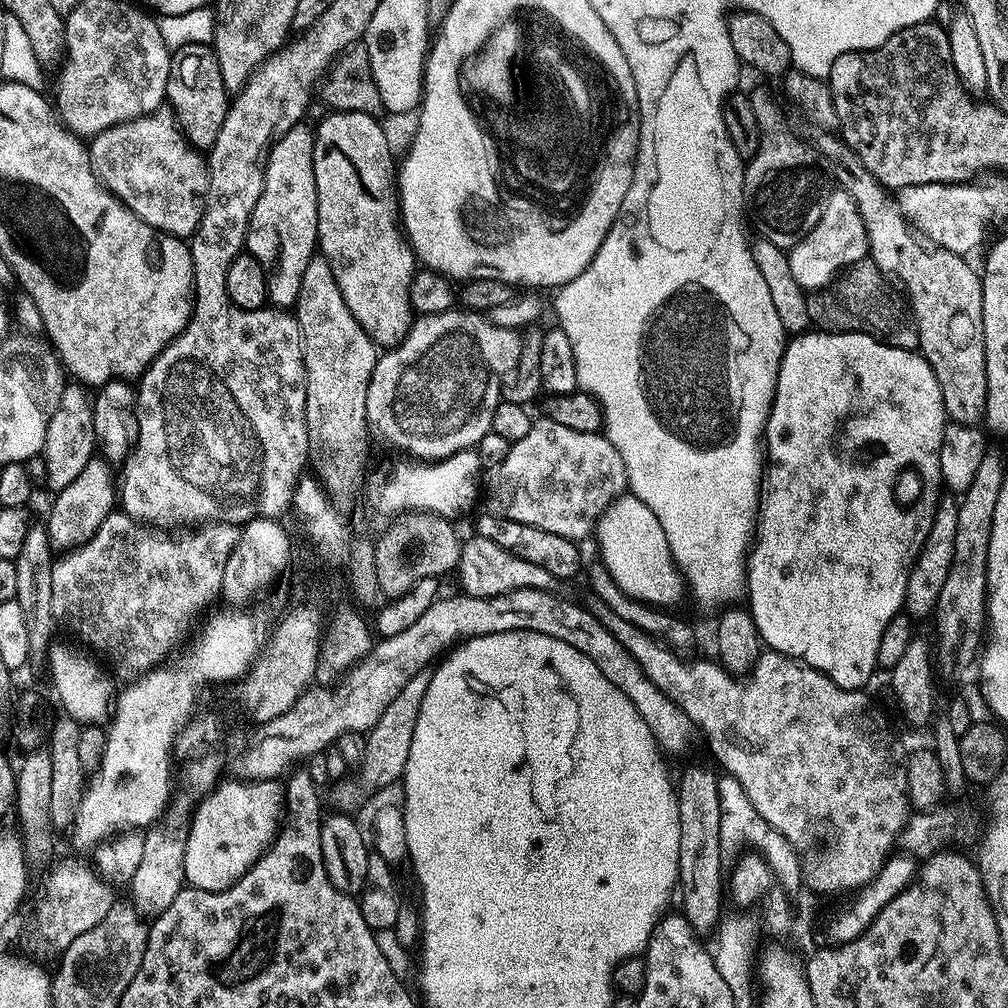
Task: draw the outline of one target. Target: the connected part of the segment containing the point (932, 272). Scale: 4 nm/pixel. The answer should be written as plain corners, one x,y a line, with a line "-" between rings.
824,134
821,135
821,140
818,140
818,151
825,161
833,160
836,163
836,176
840,179
839,187
843,191
849,192
854,198
856,205
858,206
860,213
862,214
862,220
866,226
866,234
868,235
868,250
871,260
883,270
886,274
897,276
898,279
904,283
903,291
906,293
907,303
910,305
910,315
918,330
918,338
920,339
919,353
926,358
926,362
930,362
930,366
934,370
934,374
938,378
938,386
942,390
942,398
944,399
944,415
953,424
970,424
973,426
979,425
984,419
984,411
986,410
986,347
983,345
983,324
982,324
982,306
983,306
983,282
981,280
981,273
975,268
972,269
967,264
965,257
959,252
951,252
945,248
937,248
933,246
929,241
921,238
915,231
910,230
910,225
907,220
900,214
900,209
895,203
892,204
888,201
889,193
885,191
881,185
877,184
876,179
860,165
860,161
856,159
854,153
848,149
847,144
843,139
836,134

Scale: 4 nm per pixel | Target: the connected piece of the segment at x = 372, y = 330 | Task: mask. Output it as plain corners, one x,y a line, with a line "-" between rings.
333,111
332,116
328,116
320,125
315,125
314,131
316,141
314,142
314,186
318,190
318,252
323,259
328,261
330,270
334,270
334,278
338,282
338,290
342,290
342,298
354,314
354,318
366,330
366,334
381,349
397,348
399,344
408,337
408,332
412,329
414,319
414,309
412,307
412,280
418,271
418,261
416,253
413,252
409,237
406,235
400,216
400,201
398,199
398,168
392,160
394,154
390,146
386,146
386,134
383,123
376,116
371,116
365,112
337,112

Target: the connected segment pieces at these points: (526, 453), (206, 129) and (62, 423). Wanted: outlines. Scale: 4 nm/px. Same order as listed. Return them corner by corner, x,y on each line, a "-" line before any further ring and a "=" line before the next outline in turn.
547,418
537,419
530,434
511,444
506,458
502,458
500,464
491,465
489,472
492,473
486,476
487,511
526,526
538,526
542,530
562,534
562,538
577,542
583,541
583,536
593,535
596,521
603,516
605,509
612,507
612,501
623,493
620,491
628,488
622,454
614,450
607,436
600,432
570,430
570,426
558,426
558,422
=
187,44
172,52
166,100
169,105
173,104
171,107
182,125
182,131
193,147
210,150
218,130
222,130
230,103
230,93
222,78
222,66
218,64
212,44
=
79,382
65,383
62,390
62,402
58,402
58,410
50,418
50,426
46,426
46,442
42,453
44,460
44,476
48,479
49,493
61,492
78,474
82,474
86,462
94,458
97,451
94,434
93,397
88,396
89,389

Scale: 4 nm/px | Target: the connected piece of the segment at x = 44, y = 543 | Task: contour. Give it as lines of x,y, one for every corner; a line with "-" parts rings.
43,524
29,525
22,549
14,559
17,571
17,591
15,599
25,615
26,631
29,636
29,663
40,667
47,661
48,650
54,637
56,621
53,618
51,601
51,575
53,574
54,549
49,542
47,527

